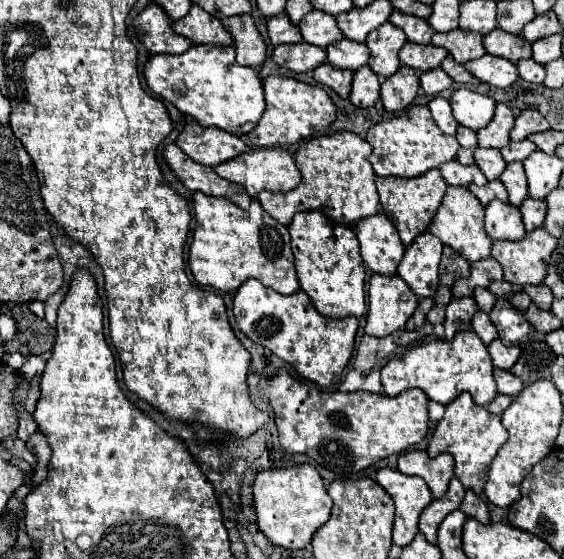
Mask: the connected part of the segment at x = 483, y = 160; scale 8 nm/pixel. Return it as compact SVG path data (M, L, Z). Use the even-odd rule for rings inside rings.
M478 147L476 153L474 153L474 159L476 159L476 165L482 169L482 173L486 175L488 181L498 179L500 173L504 171L504 167L506 167L506 161L504 161L500 149Z

